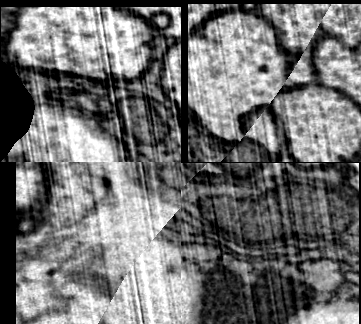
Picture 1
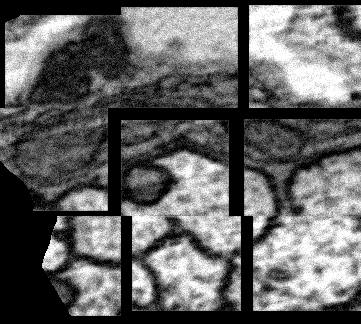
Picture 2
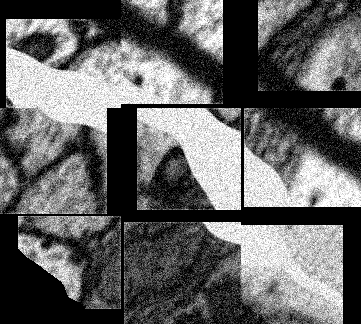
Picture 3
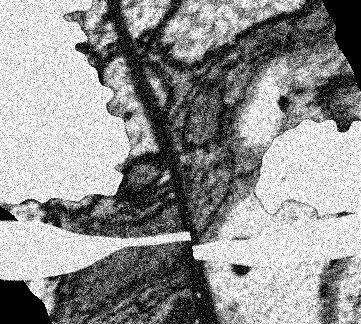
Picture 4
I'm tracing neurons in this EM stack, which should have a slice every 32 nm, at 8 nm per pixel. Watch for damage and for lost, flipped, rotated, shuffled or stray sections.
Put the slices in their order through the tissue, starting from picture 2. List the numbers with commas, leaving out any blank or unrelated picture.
2, 1, 4, 3

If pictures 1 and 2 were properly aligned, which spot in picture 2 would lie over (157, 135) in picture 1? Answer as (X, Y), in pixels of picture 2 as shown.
(250, 132)

